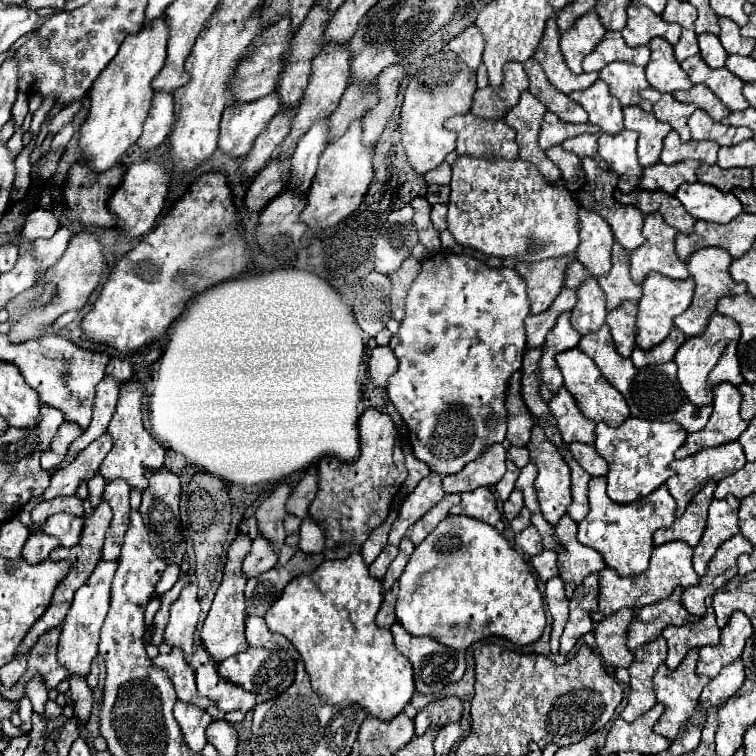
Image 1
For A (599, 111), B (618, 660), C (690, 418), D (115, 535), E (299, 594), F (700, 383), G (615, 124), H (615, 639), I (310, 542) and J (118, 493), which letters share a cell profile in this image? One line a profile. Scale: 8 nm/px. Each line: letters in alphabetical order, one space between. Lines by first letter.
A G
B H
C
D J
E
F
I

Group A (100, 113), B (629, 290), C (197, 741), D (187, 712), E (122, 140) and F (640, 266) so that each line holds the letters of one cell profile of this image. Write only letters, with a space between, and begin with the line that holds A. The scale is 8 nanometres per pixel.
A E
B
C D
F

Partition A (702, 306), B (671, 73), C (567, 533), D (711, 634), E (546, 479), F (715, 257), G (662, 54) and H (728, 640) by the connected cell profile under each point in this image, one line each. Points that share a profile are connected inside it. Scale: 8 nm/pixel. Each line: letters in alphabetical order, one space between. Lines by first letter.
A F
B G
C
D
E
H

